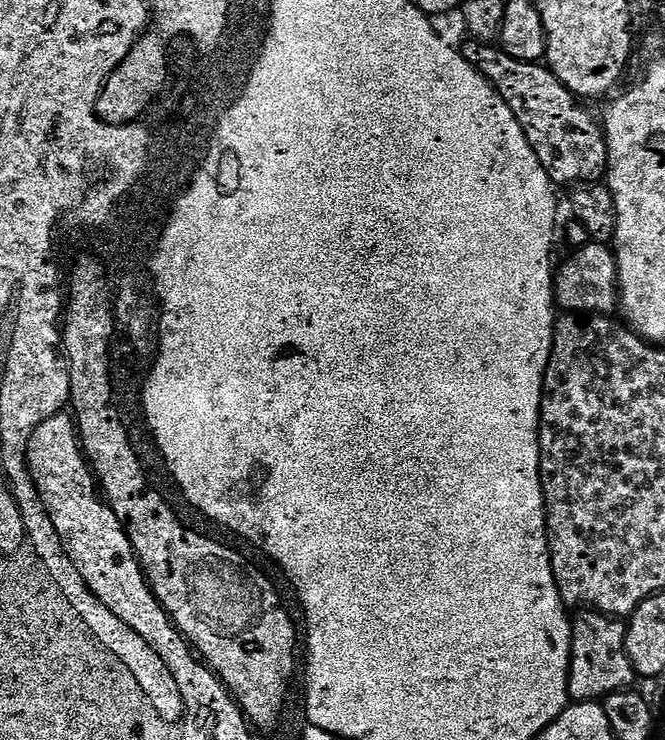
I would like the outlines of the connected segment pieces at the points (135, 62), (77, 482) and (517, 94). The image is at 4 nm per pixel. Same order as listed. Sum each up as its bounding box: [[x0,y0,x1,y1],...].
[[96,24,170,126],[26,414,165,615],[462,38,608,186]]

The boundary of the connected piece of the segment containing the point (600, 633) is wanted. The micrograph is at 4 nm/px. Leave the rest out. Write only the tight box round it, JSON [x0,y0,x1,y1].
[568,610,637,704]

